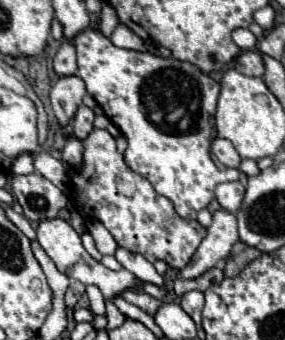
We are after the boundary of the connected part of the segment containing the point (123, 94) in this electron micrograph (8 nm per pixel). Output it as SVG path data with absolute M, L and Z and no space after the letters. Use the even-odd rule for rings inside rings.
M96 28L80 32L74 38L74 46L78 54L76 74L84 80L86 92L94 96L128 140L126 166L150 180L154 190L174 204L180 218L194 220L212 202L216 184L238 180L238 170L218 170L210 156L210 144L216 138L214 112L220 92L220 84L212 76L190 62L116 48Z

